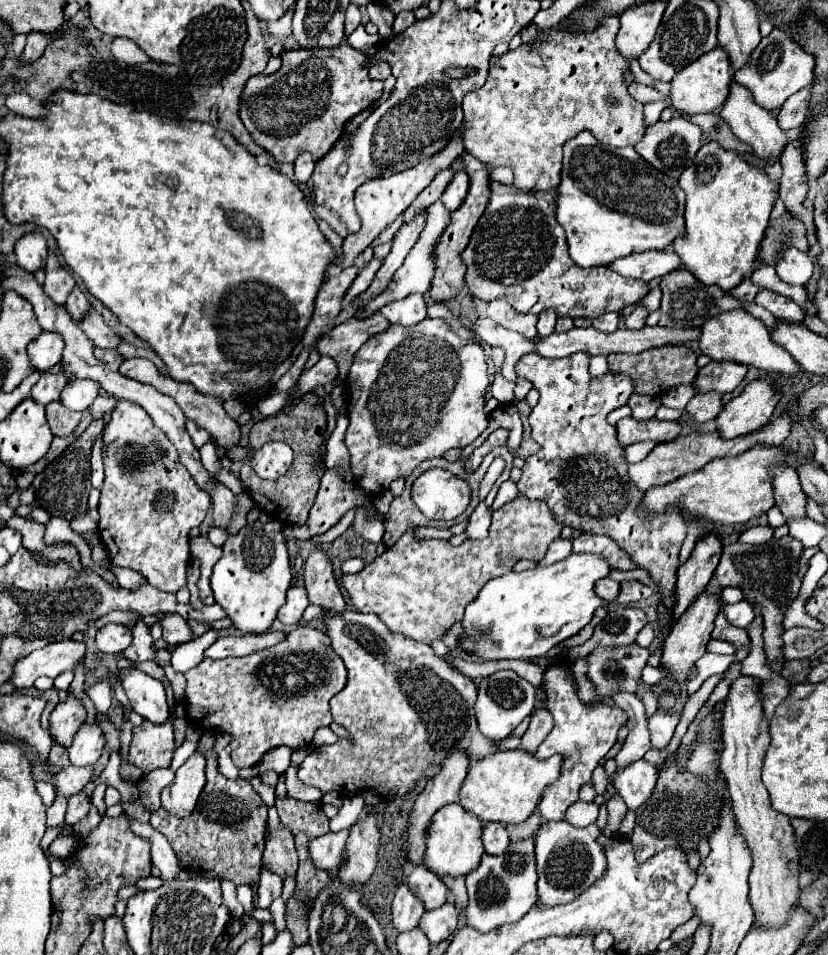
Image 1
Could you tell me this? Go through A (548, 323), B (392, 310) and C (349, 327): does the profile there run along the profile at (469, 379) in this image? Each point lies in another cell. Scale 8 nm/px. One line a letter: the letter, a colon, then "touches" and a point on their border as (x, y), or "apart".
A: apart
B: touches (409, 326)
C: touches (360, 347)

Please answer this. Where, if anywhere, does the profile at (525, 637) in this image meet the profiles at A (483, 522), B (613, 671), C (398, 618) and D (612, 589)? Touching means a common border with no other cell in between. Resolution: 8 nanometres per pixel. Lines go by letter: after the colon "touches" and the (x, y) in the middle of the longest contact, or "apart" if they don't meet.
A: apart
B: apart
C: touches (480, 590)
D: touches (596, 593)

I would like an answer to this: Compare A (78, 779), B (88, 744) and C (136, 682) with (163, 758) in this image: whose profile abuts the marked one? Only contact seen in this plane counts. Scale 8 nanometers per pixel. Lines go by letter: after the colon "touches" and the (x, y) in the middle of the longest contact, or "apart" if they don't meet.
A: apart
B: apart
C: touches (157, 722)

